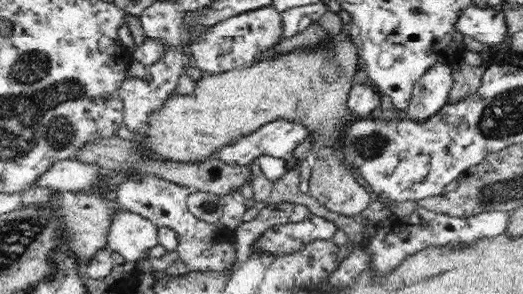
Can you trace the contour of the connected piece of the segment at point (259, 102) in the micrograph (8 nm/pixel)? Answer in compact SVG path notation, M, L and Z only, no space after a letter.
M349 24L343 25L341 32L335 34L335 36L327 36L319 41L318 43L312 45L304 45L303 47L295 47L294 49L288 51L267 53L258 61L250 63L249 65L244 65L243 67L231 68L227 71L218 73L204 73L203 76L198 76L194 81L193 90L191 92L181 92L178 86L170 90L170 93L154 108L151 109L146 114L146 119L144 120L143 128L136 132L137 136L132 140L132 145L130 148L140 156L140 158L146 158L148 162L163 162L163 164L205 164L209 160L215 159L215 156L219 155L219 152L223 148L229 148L233 144L237 143L242 138L247 138L251 136L254 132L257 132L259 128L267 126L277 122L277 120L284 120L285 122L290 122L291 124L298 124L304 132L306 132L307 140L309 140L309 153L308 156L311 157L311 168L309 168L309 178L307 178L307 186L309 186L308 194L316 198L323 206L327 209L337 212L348 217L353 217L354 215L360 214L364 209L368 208L368 204L371 203L371 196L369 192L365 190L361 184L359 184L359 178L357 178L357 171L355 167L350 164L347 160L347 138L351 134L351 130L355 127L355 124L361 123L363 120L378 120L383 118L384 112L382 108L375 108L373 112L368 115L359 115L349 107L349 95L351 88L356 85L357 70L359 70L360 58L361 56L361 45L359 45L359 36L356 35L354 31L348 30L352 29Z

